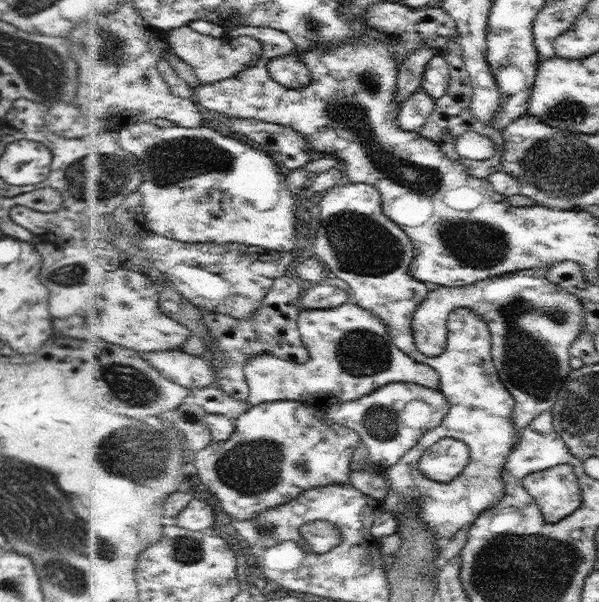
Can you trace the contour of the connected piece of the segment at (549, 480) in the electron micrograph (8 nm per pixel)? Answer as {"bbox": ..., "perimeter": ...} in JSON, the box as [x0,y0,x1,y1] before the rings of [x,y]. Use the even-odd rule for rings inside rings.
{"bbox":[523,464,583,523],"perimeter":[[[570,464],[530,474],[523,482],[550,523],[568,517],[583,500],[577,475]]]}

